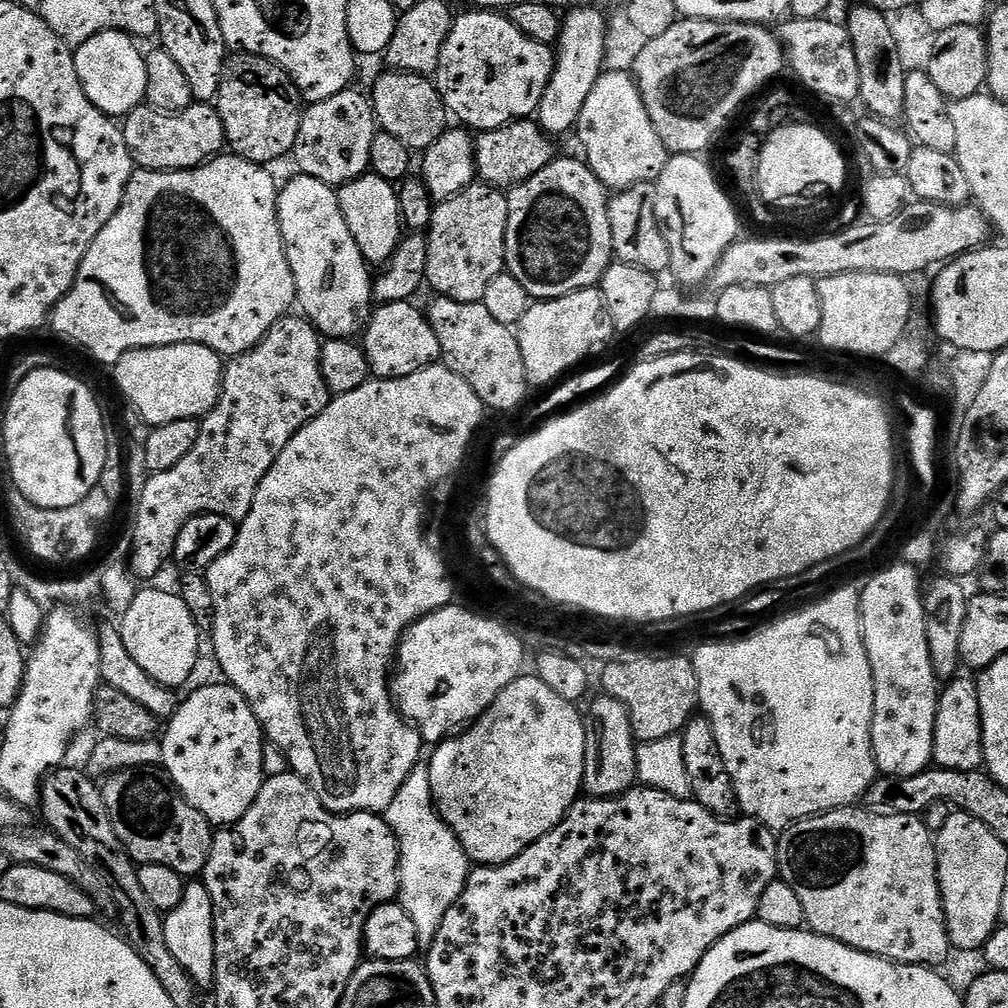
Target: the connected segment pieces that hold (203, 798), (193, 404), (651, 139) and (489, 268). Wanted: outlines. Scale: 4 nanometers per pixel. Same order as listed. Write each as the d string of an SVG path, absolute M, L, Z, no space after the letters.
M227 682L220 684L204 684L196 688L188 697L181 699L176 706L176 712L167 721L168 729L162 732L164 759L162 767L172 779L172 783L179 788L180 793L208 819L213 826L231 826L236 824L250 810L254 798L258 798L258 790L262 790L264 781L264 767L262 758L266 747L264 729L260 727L260 720L254 714L250 702L239 690Z
M171 344L170 346L162 346L161 348L135 348L133 352L127 352L114 366L116 372L116 384L120 387L120 392L125 396L127 403L135 408L138 414L151 426L165 424L166 422L178 422L178 418L190 418L191 420L203 418L215 408L218 398L220 397L220 387L224 381L224 370L226 364L220 353L210 350L201 344Z
M631 71L601 72L594 90L586 97L586 106L582 106L574 132L580 135L588 167L608 190L654 182L670 159L668 147L658 138L650 114L646 114L646 102L642 102L640 87Z
M474 182L449 200L441 200L432 209L432 221L426 230L428 249L426 250L427 287L433 288L436 296L445 296L454 302L478 304L483 301L490 282L498 274L506 271L504 255L506 254L506 222L508 221L508 197L501 189L490 184Z

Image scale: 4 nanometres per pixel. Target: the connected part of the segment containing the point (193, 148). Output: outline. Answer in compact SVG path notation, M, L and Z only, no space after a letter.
M194 102L181 112L157 112L151 106L141 106L123 117L122 127L133 165L146 172L185 172L188 168L199 168L226 148L222 118L208 102Z

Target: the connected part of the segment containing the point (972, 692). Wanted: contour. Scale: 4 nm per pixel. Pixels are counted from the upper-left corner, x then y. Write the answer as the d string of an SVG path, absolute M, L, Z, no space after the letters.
M960 674L943 685L936 721L934 722L935 767L946 770L974 770L984 768L984 747L982 746L982 718L978 706L978 686L971 675Z

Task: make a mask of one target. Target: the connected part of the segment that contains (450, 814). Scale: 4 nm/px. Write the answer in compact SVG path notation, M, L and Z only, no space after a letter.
M522 674L517 680L510 682L510 686L506 686L506 690L502 690L498 694L498 698L471 727L435 745L433 752L436 753L433 754L432 760L427 761L430 786L432 787L432 803L436 805L436 811L447 822L452 833L458 838L458 842L466 850L469 861L473 865L495 866L518 858L518 854L522 854L522 850L526 850L534 842L538 842L538 838L550 834L550 830L554 830L554 826L558 826L562 822L565 814L572 809L572 805L581 799L584 787L586 734L588 729L581 709L579 712L576 708L579 707L573 701L558 698L558 694L554 694L554 690L550 690L550 686L546 686L546 682L542 682L539 676Z

